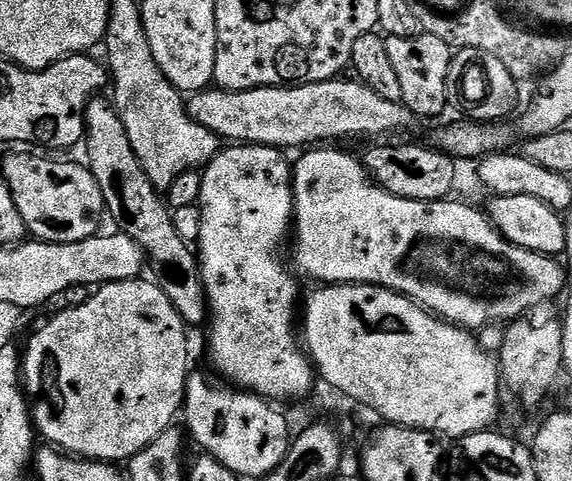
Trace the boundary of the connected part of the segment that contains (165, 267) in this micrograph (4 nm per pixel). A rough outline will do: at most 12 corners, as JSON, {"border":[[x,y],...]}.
{"border":[[112,100],[85,109],[87,168],[108,216],[157,264],[186,326],[209,300],[190,242]]}

